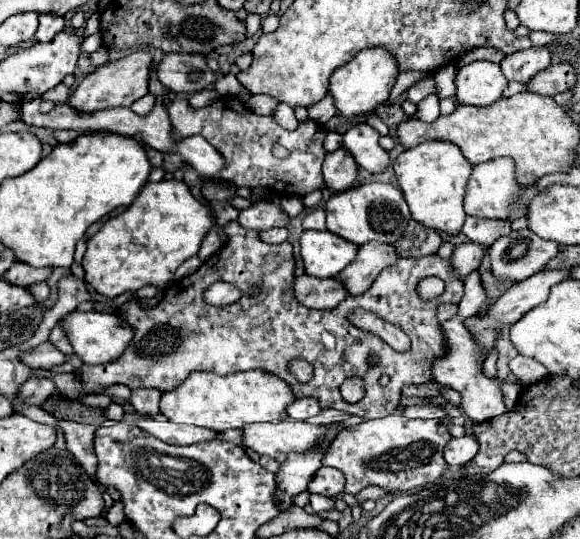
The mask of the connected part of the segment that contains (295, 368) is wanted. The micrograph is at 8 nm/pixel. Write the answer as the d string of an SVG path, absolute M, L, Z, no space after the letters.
M292 359L290 363L288 363L288 371L300 381L300 383L308 383L310 379L312 379L312 365L308 363L308 361L304 361L304 359Z

